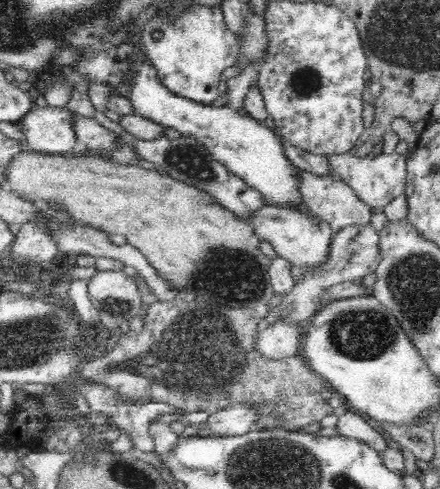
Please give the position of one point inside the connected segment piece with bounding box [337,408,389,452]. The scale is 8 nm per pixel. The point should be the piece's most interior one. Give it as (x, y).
(352, 424)

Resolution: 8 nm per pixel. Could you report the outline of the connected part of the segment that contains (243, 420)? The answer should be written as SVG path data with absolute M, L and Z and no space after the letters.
M234 403L220 412L209 413L207 426L214 437L239 436L251 430L256 411L244 403Z

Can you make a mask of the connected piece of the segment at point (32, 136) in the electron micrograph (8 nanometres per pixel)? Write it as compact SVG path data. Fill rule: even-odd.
M34 106L21 118L22 138L28 150L50 156L66 155L75 148L76 137L68 123L72 112L66 109Z

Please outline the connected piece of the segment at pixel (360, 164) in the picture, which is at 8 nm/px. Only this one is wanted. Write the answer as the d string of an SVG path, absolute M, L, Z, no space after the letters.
M332 152L326 154L328 164L338 174L338 178L349 184L356 194L366 201L372 208L385 207L392 202L406 188L407 157L398 153L384 154L372 157L359 157L348 152Z

